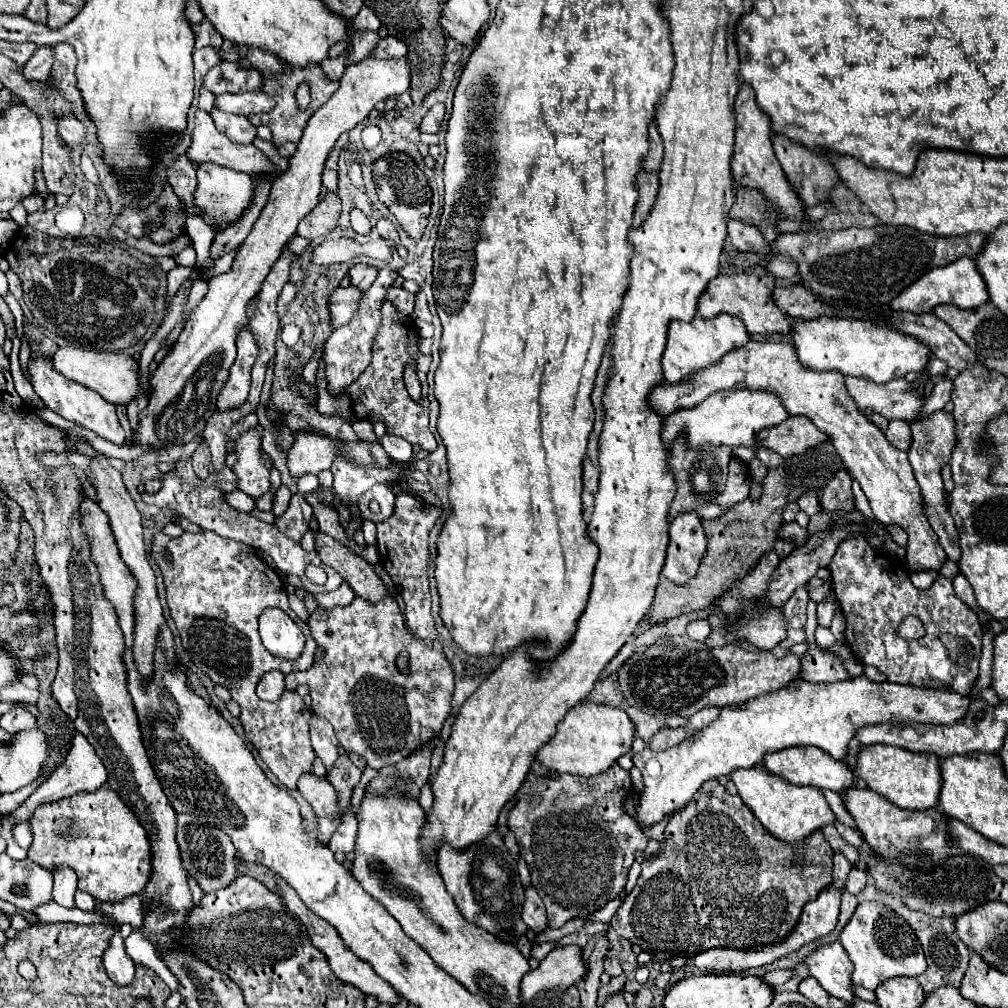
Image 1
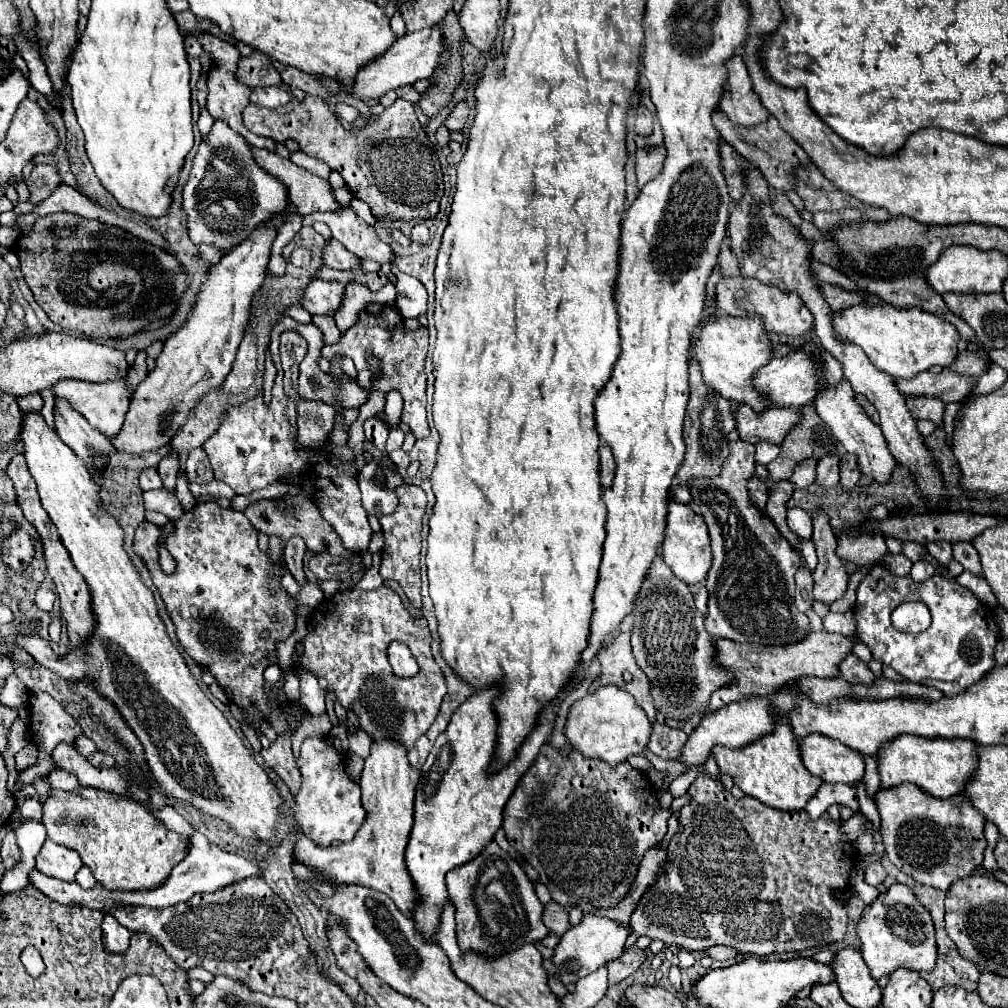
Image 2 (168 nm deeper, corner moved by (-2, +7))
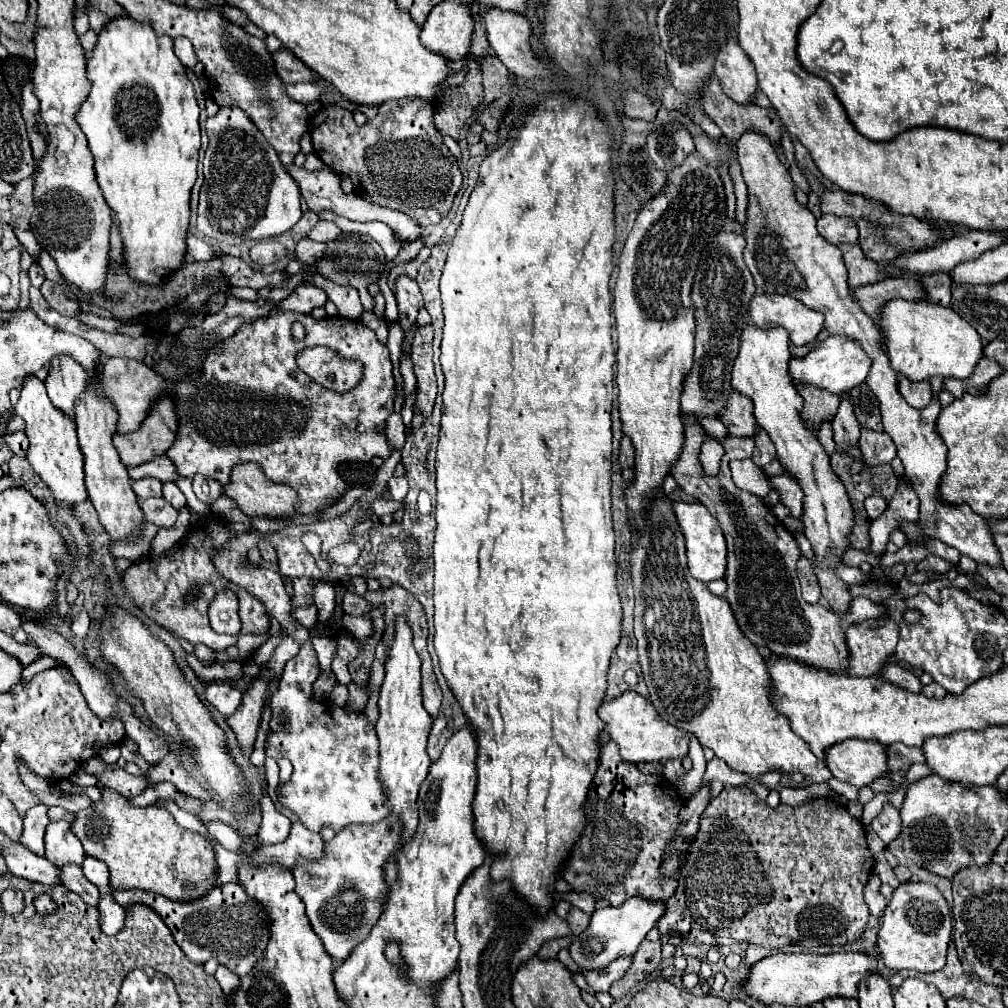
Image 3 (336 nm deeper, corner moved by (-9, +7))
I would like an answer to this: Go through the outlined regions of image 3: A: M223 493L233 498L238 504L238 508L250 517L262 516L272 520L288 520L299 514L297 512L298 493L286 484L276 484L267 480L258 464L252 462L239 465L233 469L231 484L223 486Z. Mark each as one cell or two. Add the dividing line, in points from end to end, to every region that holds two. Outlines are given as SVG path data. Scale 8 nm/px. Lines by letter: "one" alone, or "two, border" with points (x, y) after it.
A: one

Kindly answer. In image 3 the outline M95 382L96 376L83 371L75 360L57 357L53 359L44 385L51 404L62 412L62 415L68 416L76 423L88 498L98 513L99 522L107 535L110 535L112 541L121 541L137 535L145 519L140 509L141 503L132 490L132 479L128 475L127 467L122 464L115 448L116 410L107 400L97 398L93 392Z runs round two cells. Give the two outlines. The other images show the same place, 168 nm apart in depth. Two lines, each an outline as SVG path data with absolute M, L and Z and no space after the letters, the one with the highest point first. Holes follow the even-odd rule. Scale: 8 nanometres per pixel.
M53 359L44 385L51 404L70 420L77 420L77 405L84 398L90 376L73 359Z
M96 376L89 377L84 398L77 405L76 432L80 451L83 455L83 470L88 498L91 500L99 516L104 531L112 541L121 541L137 535L141 531L144 514L140 509L141 503L132 490L132 479L127 467L122 464L116 451L114 435L117 433L117 413L107 400L98 399L93 392Z

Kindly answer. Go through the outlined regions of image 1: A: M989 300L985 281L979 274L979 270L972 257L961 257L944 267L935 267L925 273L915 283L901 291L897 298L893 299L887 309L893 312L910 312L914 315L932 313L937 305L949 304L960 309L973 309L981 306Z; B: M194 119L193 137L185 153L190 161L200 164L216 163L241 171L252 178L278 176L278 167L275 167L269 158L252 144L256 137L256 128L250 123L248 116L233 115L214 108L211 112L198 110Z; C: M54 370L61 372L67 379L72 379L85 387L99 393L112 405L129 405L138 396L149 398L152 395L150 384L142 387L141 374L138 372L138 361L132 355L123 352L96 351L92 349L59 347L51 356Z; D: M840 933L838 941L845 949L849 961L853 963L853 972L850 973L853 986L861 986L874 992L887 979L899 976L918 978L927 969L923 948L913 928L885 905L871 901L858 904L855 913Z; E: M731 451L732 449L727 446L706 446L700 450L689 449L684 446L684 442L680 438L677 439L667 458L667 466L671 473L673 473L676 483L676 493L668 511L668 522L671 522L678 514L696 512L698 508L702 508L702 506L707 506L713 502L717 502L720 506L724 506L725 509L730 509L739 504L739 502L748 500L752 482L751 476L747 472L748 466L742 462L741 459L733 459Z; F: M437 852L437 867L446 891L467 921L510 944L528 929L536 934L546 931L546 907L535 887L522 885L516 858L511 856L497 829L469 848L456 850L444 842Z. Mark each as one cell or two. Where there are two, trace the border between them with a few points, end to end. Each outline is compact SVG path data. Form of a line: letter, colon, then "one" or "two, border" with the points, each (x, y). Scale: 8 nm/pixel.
A: one
B: two, border (210, 112), (210, 117), (218, 130), (235, 142), (251, 143)
C: one
D: one
E: two, border (732, 458), (727, 463), (725, 484), (716, 495), (716, 501)
F: two, border (524, 886), (520, 918), (528, 928)

